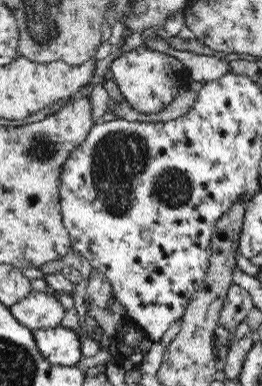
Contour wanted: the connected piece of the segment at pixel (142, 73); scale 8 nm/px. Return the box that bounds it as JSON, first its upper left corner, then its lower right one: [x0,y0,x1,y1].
[109,45,187,116]

